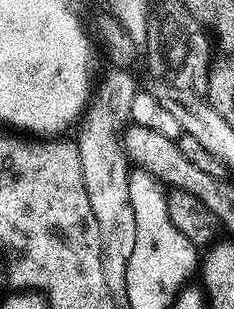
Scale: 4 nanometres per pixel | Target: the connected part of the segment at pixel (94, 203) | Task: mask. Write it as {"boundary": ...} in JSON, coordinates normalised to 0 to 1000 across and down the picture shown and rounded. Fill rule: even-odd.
{"boundary":[[[526,230],[543,233],[483,233],[453,252],[321,427],[355,524],[355,595],[372,602],[389,680],[406,680],[406,718],[423,718],[440,887],[457,896],[457,926],[487,939],[530,935],[543,848],[560,809],[577,809],[577,680],[560,680],[551,625],[560,521],[534,495],[534,421],[560,401],[560,317],[594,272],[568,262],[560,230]]]}

